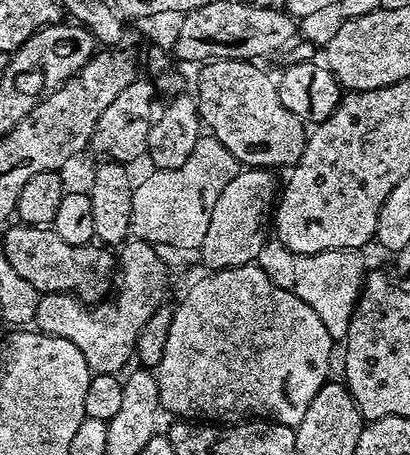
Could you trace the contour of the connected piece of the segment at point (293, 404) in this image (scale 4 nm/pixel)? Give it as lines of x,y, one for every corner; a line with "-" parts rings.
250,261
237,264
223,265
221,268
211,268
210,271
202,271
195,276
187,285
179,305
175,309
175,317
171,321
171,333
167,333
167,345
163,345
163,353
159,357
159,365
151,377
151,394
153,402
156,404
156,414
171,419
178,419
181,423
193,425
225,425
228,419
241,421
246,417
264,417
270,423
278,423
280,427
295,429
304,419
305,414
316,402
315,395
320,391
321,385
325,381
325,374
329,371
329,346
331,340
328,333
323,329
319,317
303,305
293,295
289,295
281,287
280,282
272,279
263,268
260,262

